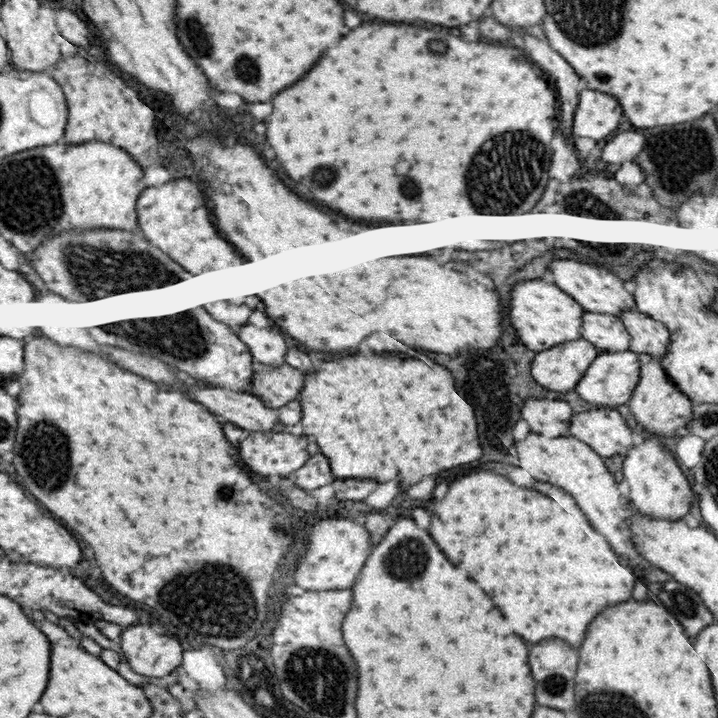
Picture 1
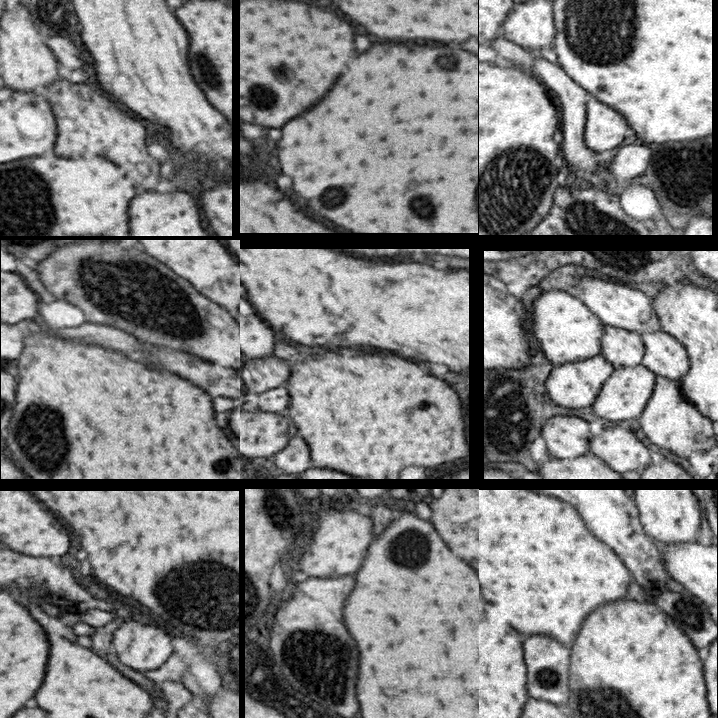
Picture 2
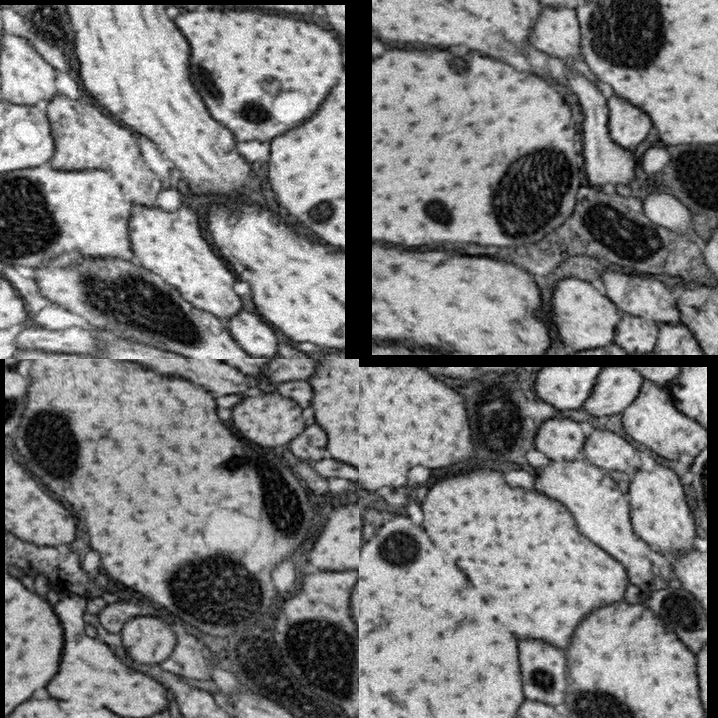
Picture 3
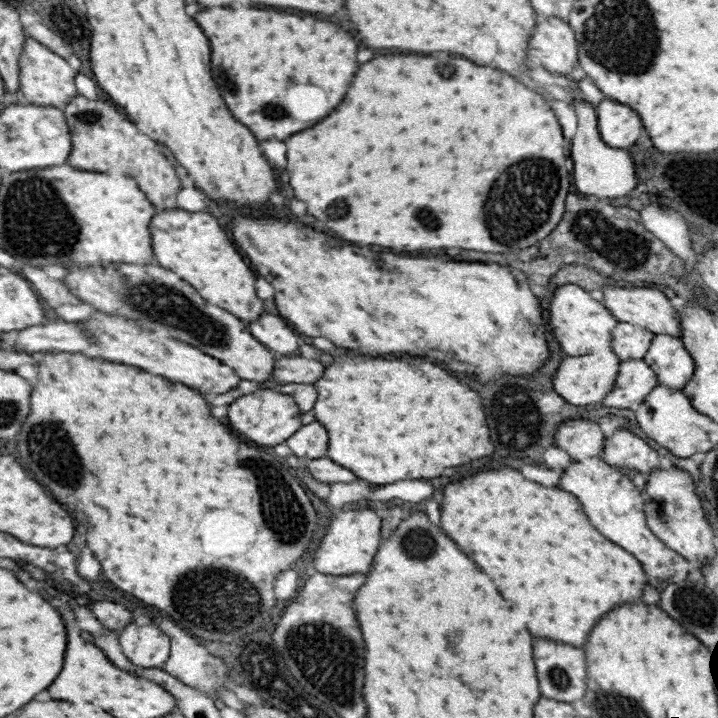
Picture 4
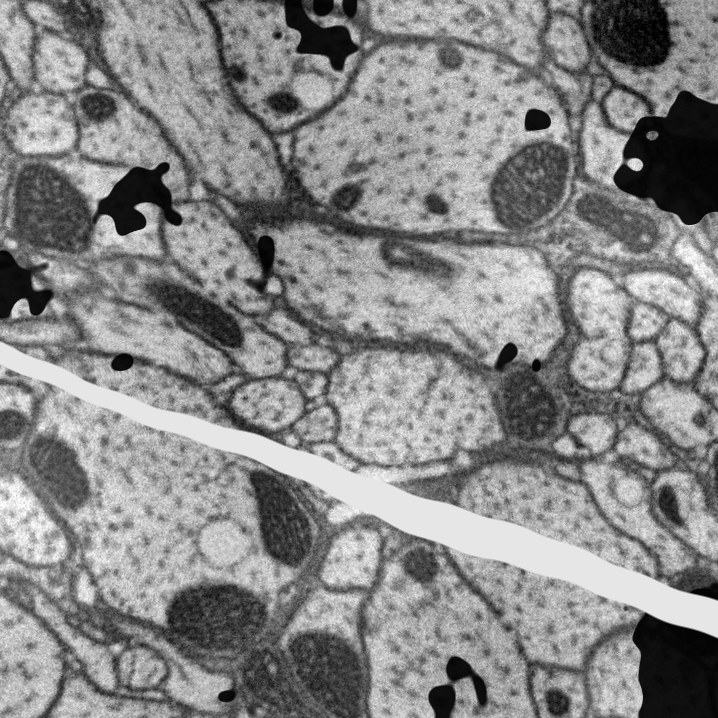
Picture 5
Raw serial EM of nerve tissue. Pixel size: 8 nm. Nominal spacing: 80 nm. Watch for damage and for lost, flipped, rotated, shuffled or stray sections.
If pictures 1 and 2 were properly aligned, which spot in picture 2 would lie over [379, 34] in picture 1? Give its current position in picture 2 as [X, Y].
[388, 52]

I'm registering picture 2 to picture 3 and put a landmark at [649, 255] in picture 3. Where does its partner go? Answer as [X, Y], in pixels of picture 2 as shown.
[641, 270]

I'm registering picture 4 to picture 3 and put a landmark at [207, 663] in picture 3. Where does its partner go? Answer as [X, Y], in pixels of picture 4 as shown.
[203, 663]

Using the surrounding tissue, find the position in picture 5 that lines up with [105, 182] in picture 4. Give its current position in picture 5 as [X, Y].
[110, 167]

